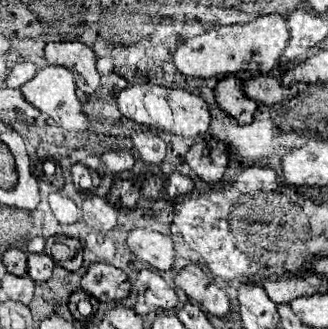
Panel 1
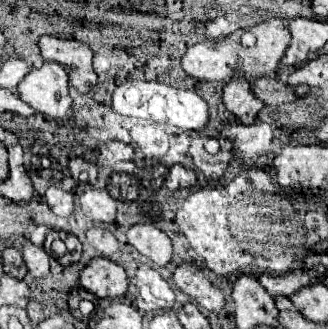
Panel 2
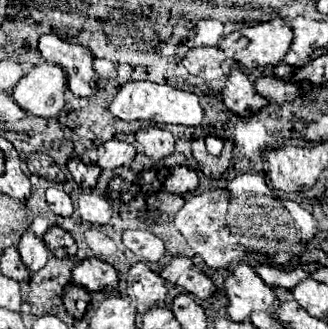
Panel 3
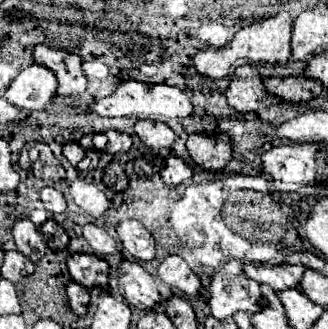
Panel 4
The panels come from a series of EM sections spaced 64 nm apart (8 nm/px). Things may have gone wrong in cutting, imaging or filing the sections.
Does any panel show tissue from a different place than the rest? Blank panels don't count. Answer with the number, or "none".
none

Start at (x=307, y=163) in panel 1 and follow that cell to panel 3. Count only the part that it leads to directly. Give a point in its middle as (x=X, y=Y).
(x=292, y=170)

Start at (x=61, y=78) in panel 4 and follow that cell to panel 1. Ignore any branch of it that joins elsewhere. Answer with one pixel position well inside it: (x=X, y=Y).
(x=76, y=56)

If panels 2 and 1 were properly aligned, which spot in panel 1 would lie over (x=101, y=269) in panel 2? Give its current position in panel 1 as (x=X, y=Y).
(x=99, y=270)

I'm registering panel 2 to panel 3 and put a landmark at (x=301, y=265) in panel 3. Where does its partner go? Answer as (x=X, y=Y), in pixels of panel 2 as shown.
(x=297, y=267)

